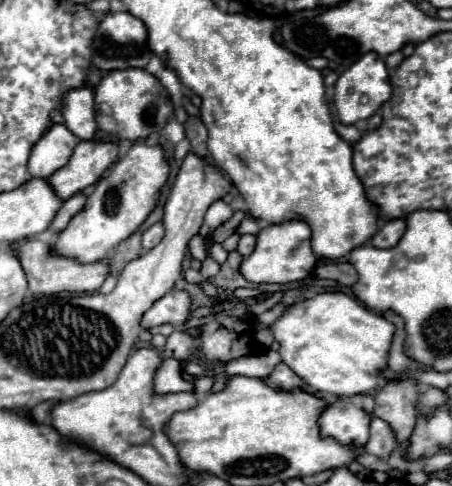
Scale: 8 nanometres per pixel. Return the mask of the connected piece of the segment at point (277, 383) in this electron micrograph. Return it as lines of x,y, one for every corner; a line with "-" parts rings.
278,364
266,378
264,382
276,390
284,390
284,392
294,392
294,390
302,390
314,396
320,396
318,392
314,392
298,374
294,374
286,364

